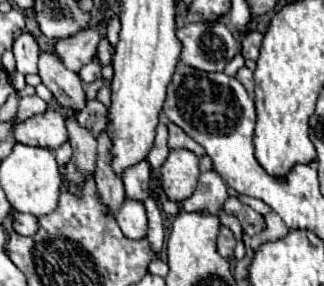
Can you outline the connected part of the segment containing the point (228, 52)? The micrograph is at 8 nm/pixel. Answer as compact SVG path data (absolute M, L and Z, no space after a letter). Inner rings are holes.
M187 23L177 29L183 45L181 61L201 71L223 71L237 53L237 41L231 31L221 23Z

